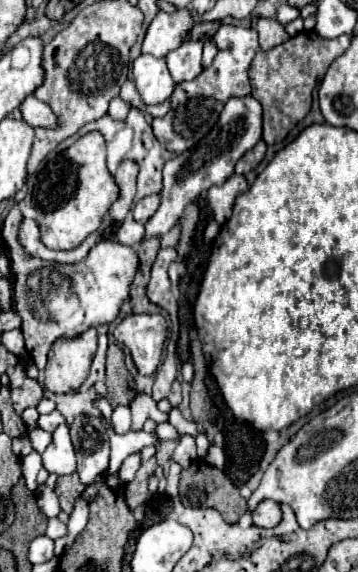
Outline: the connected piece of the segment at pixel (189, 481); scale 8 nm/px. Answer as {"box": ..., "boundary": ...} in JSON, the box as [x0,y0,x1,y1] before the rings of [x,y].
{"box":[180,459,246,523],"boundary":[[[196,459],[190,467],[182,469],[180,477],[180,499],[186,507],[212,507],[220,511],[226,523],[236,523],[246,513],[246,499],[242,499],[238,487],[216,467],[210,467],[204,459]]]}

